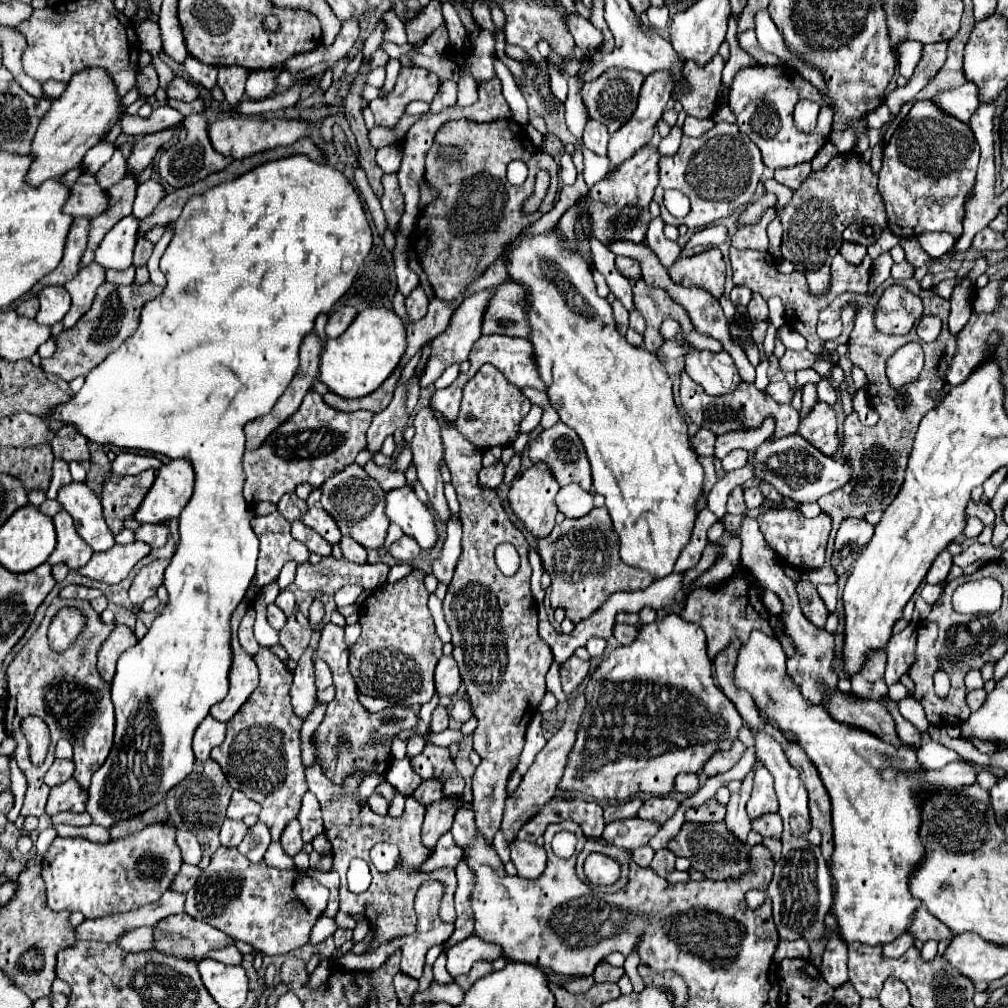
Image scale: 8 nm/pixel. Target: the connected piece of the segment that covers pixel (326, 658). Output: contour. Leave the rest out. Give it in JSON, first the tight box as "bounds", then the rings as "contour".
{"bounds":[313,624,417,784],"contour":[[[325,624],[321,630],[321,640],[317,646],[317,658],[329,664],[333,672],[333,686],[335,686],[335,700],[327,704],[325,718],[319,724],[319,728],[313,732],[315,738],[315,750],[317,758],[321,762],[321,768],[325,776],[333,784],[341,784],[347,776],[353,776],[355,772],[361,772],[363,776],[367,774],[385,774],[389,768],[389,758],[391,758],[391,744],[399,732],[379,732],[383,728],[381,720],[391,718],[391,716],[401,716],[401,726],[405,730],[415,730],[417,728],[417,714],[411,708],[387,708],[383,714],[371,714],[363,708],[363,704],[357,700],[357,686],[353,676],[349,674],[347,668],[347,656],[349,656],[349,646],[345,644],[343,638],[343,628],[335,624]]]}

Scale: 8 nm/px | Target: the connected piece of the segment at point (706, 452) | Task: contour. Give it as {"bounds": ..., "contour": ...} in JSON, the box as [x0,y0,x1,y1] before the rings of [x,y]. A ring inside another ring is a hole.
{"bounds":[689,428,715,456],"contour":[[[699,428],[699,432],[689,440],[693,452],[697,456],[713,456],[713,438],[715,438],[713,432],[709,432],[705,428]]]}

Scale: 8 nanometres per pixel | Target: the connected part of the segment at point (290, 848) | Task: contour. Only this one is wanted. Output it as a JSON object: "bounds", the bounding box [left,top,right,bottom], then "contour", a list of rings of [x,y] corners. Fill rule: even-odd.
{"bounds":[281,818,303,856],"contour":[[[297,818],[291,820],[291,822],[287,824],[287,828],[283,830],[283,834],[281,834],[281,844],[283,844],[283,848],[285,848],[285,852],[287,852],[289,856],[295,856],[295,854],[303,848],[301,826],[299,826],[299,820],[297,820]]]}

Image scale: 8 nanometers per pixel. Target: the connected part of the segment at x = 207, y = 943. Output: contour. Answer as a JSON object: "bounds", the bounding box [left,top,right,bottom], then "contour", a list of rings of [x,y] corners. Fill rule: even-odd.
{"bounds":[155,914,233,960],"contour":[[[175,914],[155,926],[155,950],[173,956],[189,956],[201,960],[209,950],[225,948],[233,940],[217,928],[193,920],[189,914]]]}

